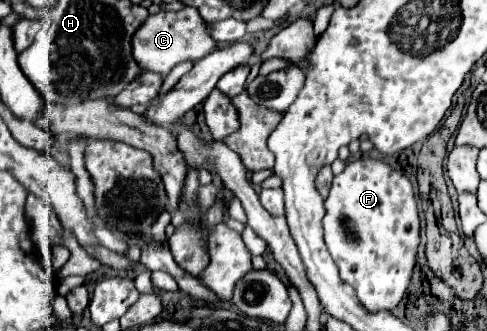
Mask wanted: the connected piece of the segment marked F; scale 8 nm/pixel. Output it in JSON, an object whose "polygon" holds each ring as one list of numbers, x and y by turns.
{"polygon":[[360,158,350,162,342,174,334,176,330,194,326,198,324,242,340,270,340,278,356,290,360,302,368,310,378,312,396,308,410,286,420,244,420,216,412,182,400,170,394,170,382,160]]}

